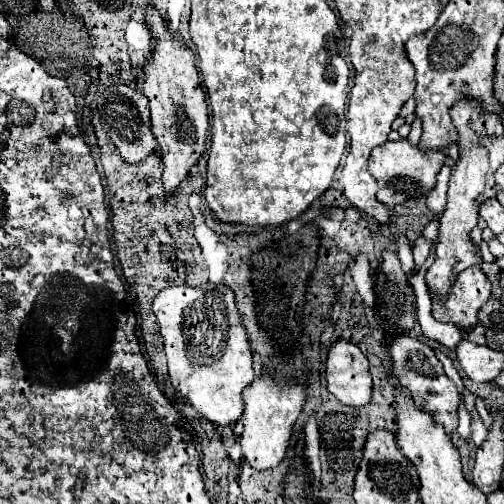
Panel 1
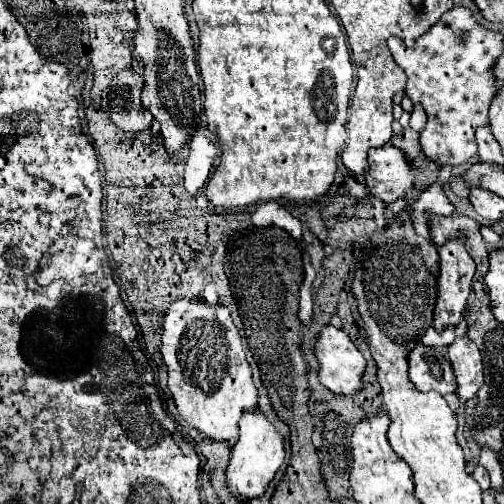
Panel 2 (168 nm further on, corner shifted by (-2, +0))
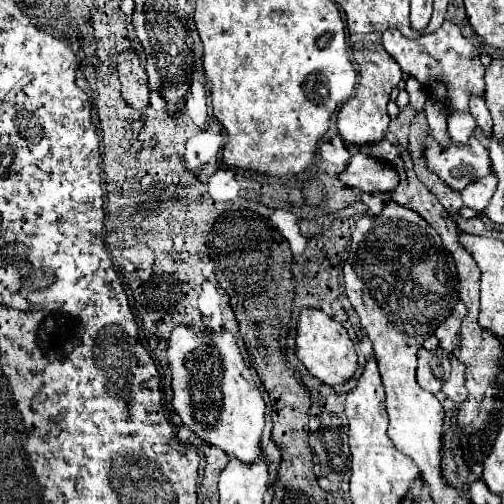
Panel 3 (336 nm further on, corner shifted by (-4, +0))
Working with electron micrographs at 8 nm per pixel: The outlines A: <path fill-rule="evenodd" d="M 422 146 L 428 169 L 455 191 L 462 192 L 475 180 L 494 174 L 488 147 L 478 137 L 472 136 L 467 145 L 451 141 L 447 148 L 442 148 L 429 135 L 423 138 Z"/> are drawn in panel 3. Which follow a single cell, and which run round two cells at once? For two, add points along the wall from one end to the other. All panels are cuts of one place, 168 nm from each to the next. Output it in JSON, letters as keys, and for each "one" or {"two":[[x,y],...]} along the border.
{"A":"one"}

